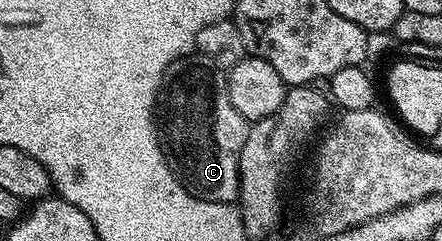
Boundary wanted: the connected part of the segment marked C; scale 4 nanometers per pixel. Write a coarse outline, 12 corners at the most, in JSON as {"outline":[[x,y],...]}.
{"outline":[[196,56],[156,94],[160,146],[180,183],[237,201],[250,122],[227,77]]}

